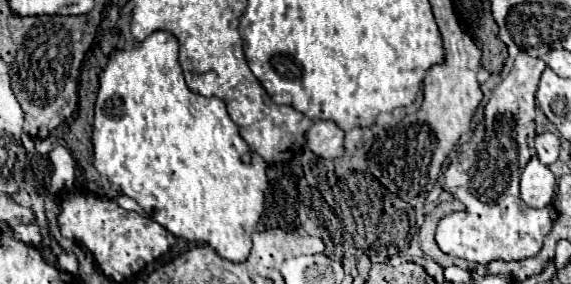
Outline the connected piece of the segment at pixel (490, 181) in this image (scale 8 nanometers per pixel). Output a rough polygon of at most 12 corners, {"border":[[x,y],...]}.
{"border":[[519,53],[445,189],[467,209],[439,221],[447,255],[475,263],[541,251],[553,205],[519,177],[547,65]]}

